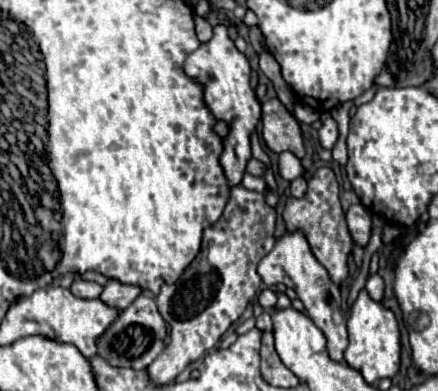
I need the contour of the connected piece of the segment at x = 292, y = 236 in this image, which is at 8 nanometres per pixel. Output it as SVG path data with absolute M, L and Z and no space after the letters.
M301 231L295 233L285 233L273 247L273 251L269 255L265 255L259 261L257 273L261 275L265 285L277 285L283 283L291 289L295 289L299 295L299 299L303 301L309 317L313 319L313 323L323 331L323 335L327 337L327 351L329 357L337 363L343 361L343 351L347 347L347 313L341 307L341 293L339 287L329 279L325 267L321 267L321 263L317 263L317 259L313 257L307 239Z

